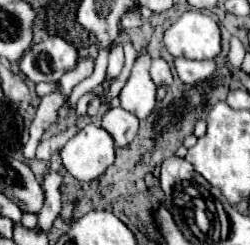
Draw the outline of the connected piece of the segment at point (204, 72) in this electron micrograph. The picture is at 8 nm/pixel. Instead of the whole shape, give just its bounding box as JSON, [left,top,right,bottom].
[175,59,217,83]

